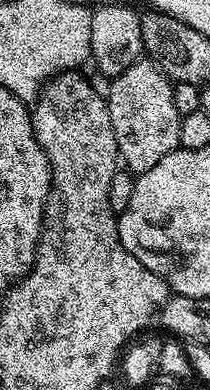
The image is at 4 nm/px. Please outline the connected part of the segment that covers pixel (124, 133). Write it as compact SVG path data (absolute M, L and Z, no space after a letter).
M141 59L111 78L109 85L112 86L106 90L106 98L119 160L123 168L133 175L150 171L154 163L180 148L178 127L182 115L174 103L173 82L153 61Z

